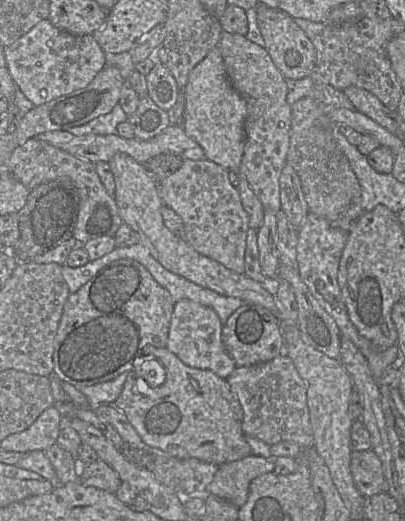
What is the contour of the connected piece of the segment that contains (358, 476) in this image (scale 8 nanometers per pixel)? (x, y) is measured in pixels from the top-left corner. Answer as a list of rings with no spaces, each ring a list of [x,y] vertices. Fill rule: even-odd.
[[[372,449],[352,452],[350,470],[354,483],[363,497],[388,493],[382,463]]]

